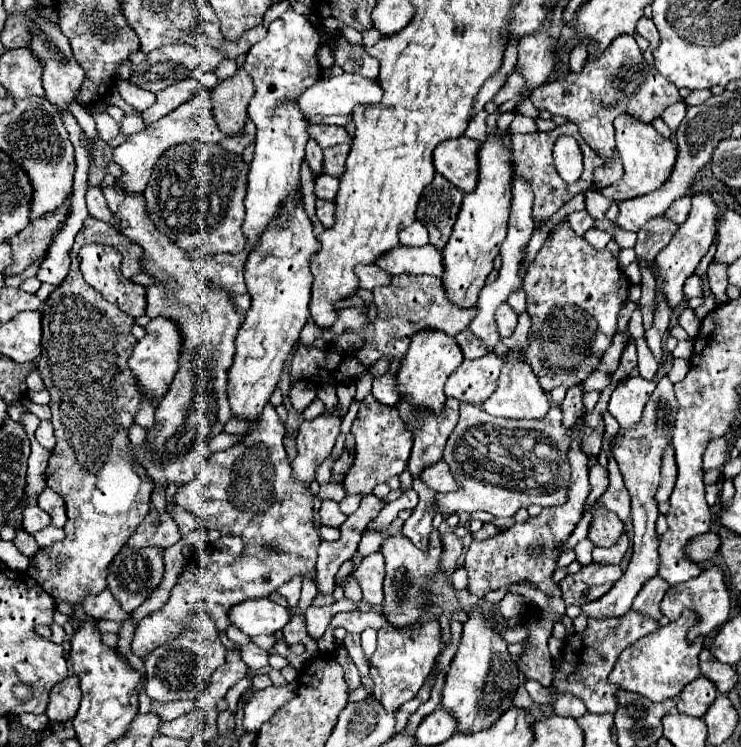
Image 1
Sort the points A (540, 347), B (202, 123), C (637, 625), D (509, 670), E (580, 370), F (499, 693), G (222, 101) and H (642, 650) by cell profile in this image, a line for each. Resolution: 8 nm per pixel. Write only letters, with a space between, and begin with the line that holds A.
A E
B
C
D F
G
H

